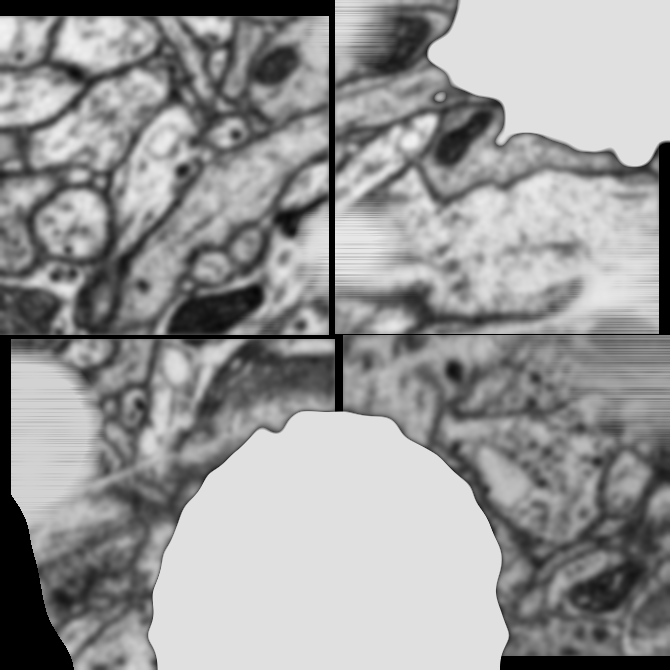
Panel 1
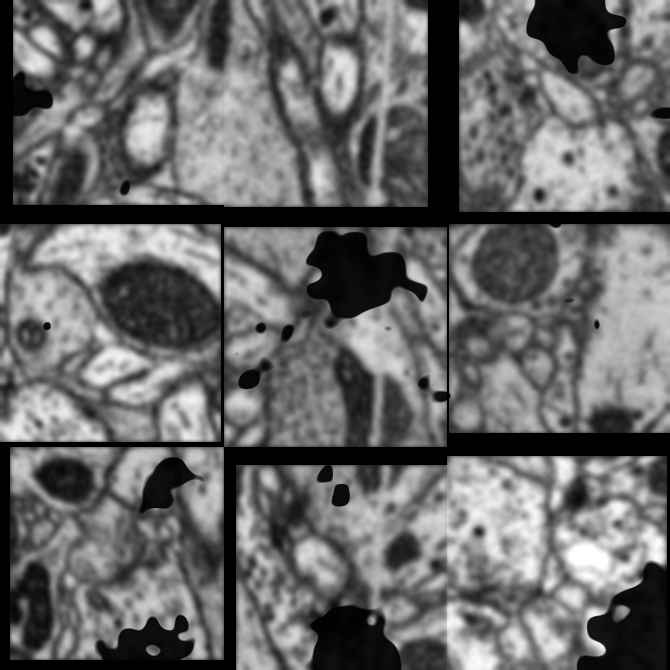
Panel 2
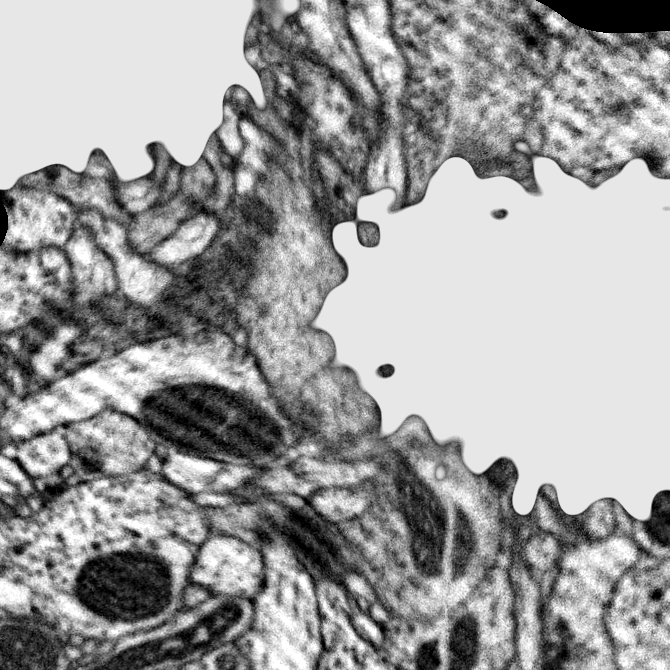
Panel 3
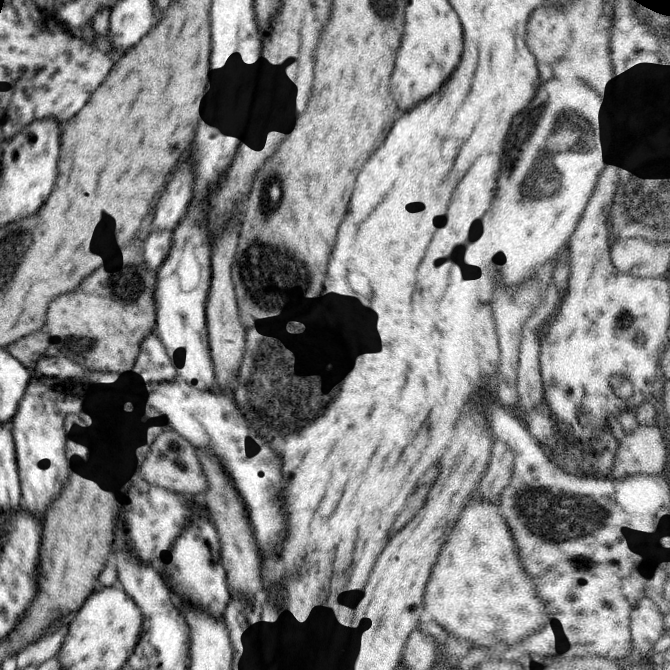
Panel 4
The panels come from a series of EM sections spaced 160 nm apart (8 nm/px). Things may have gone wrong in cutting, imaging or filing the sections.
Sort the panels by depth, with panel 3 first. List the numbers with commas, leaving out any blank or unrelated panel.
3, 2, 1, 4

